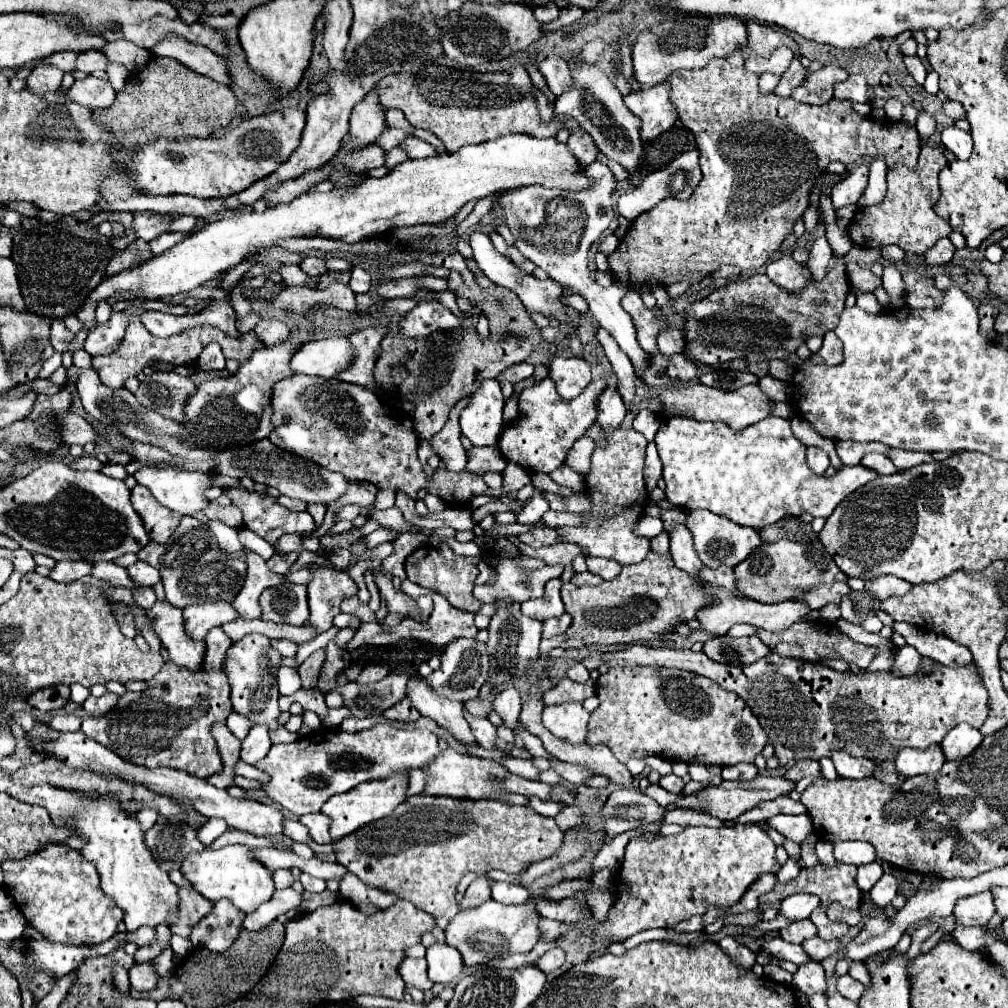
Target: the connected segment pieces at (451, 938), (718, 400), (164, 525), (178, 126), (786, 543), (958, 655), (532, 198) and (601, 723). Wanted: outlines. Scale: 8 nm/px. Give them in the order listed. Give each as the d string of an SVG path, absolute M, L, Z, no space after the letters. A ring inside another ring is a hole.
M532 898L524 908L510 908L498 904L496 900L488 900L482 906L460 910L444 930L446 944L456 948L462 954L464 966L480 966L498 956L504 958L514 952L530 952L532 946L538 942L538 920L540 914L534 910Z
M694 380L694 382L686 382L686 384L676 384L672 388L664 388L658 394L658 402L662 404L660 414L664 414L668 418L686 416L686 418L694 418L698 422L700 420L702 422L724 422L734 432L740 432L748 424L756 424L758 420L764 420L766 416L770 416L770 400L764 396L764 392L760 392L758 384L750 384L750 386L732 390L732 392L724 392L724 390L716 390L716 388L704 386Z
M140 484L132 490L132 506L138 512L138 516L142 518L150 540L158 542L158 544L166 544L166 540L172 536L172 532L178 528L178 524L182 520L182 514L172 512L166 506L162 506L150 494L150 490Z
M156 56L140 72L134 72L126 86L118 92L114 104L106 110L96 110L94 118L116 132L118 144L122 144L128 152L114 150L114 154L118 160L124 160L132 150L132 138L136 144L144 144L160 136L170 140L182 136L208 138L216 128L230 124L234 108L236 98L230 86L206 78L174 58Z
M778 540L778 542L764 542L758 548L750 552L750 556L740 562L734 568L738 588L744 596L758 600L758 602L784 602L796 596L796 592L802 592L816 584L830 584L830 582L846 582L848 576L840 572L832 560L832 556L826 552L820 540L814 542L790 542L790 540Z
M894 622L894 632L902 634L906 642L912 642L912 646L922 654L922 656L932 656L940 664L956 666L956 664L970 664L972 654L958 642L934 634L934 632L922 632L906 622Z
M598 160L584 168L584 176L592 180L592 184L584 190L560 190L546 186L508 190L508 206L502 206L502 216L506 218L506 224L516 238L516 248L538 268L548 272L552 280L572 288L576 294L586 298L598 324L610 332L618 346L628 354L632 364L642 372L648 366L648 354L638 346L634 324L620 306L620 300L624 298L628 288L624 286L604 288L596 284L596 280L592 278L592 270L588 268L590 246L602 236L602 232L614 220L610 196L616 186L616 178L608 170L608 166L604 166ZM574 232L576 246L572 242Z
M616 666L616 668L608 668L606 674L600 674L600 678L596 680L596 696L600 700L600 706L592 712L592 720L588 722L590 724L590 730L588 730L588 742L590 744L606 744L614 756L620 760L620 762L626 762L630 758L640 758L640 756L662 756L666 760L682 760L686 764L692 764L692 762L698 762L698 764L718 764L718 766L732 766L732 764L740 764L740 762L754 762L756 754L762 752L764 744L768 742L766 738L766 732L764 728L760 726L758 718L752 714L752 710L748 708L748 704L744 700L740 700L740 696L724 690L720 684L716 684L714 680L710 678L704 678L704 676L696 676L692 672L684 672L684 670L672 670L672 668L660 668L660 666L634 666L634 668L622 668L622 666Z

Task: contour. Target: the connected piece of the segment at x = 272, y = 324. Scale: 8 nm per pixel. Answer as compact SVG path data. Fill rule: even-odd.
M262 318L254 332L260 336L264 344L276 344L276 340L286 340L290 334L290 328L278 320L278 318Z

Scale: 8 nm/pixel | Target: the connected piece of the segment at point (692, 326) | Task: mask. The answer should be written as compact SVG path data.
M842 260L836 262L822 280L810 280L810 284L800 292L780 288L766 274L756 274L740 282L728 282L698 300L684 314L686 350L690 352L690 358L700 364L718 364L734 358L752 362L784 358L804 344L806 334L824 336L824 332L836 328L848 292L850 284L846 264Z

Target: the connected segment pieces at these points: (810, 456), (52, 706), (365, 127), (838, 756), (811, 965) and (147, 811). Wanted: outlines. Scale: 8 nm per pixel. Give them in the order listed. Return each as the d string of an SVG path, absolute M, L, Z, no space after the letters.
M816 446L806 448L806 462L814 474L824 474L824 470L830 466L828 454Z
M58 684L50 688L40 688L28 698L28 704L40 710L42 714L46 714L52 710L60 710L68 700L70 700L70 688L64 684Z
M374 86L372 92L354 106L350 116L352 142L342 148L356 150L356 148L364 148L372 144L380 136L384 126L386 126L384 106L380 104L380 98L378 98L378 86Z
M834 750L830 754L834 766L836 766L836 772L844 778L866 778L866 776L872 776L874 772L874 762L868 760L868 758L854 758L846 752L838 752Z
M806 962L798 966L798 970L792 974L792 986L802 990L804 994L826 992L826 978L820 962Z
M144 808L144 810L140 810L138 812L138 816L136 818L140 818L140 824L142 824L142 828L144 830L148 830L154 822L156 822L156 818L158 818L158 812L154 810L154 808Z

